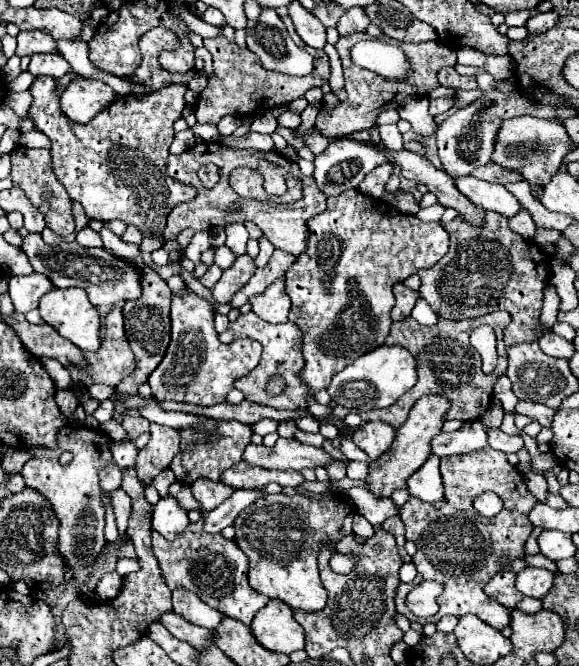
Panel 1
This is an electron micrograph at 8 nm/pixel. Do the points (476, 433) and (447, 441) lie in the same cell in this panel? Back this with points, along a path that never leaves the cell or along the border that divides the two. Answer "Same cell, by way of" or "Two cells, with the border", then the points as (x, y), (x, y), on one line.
Same cell, by way of (446, 438)

